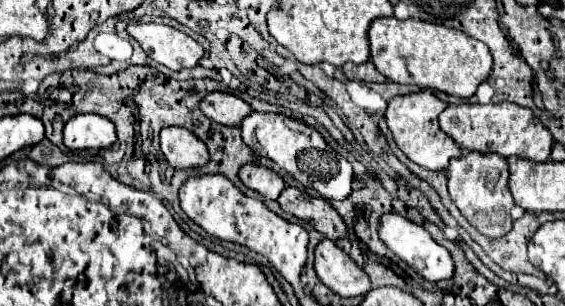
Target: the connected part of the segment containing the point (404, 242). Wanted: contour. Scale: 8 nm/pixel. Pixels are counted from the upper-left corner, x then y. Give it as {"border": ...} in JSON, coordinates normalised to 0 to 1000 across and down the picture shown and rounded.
{"border":[[[680,696],[673,709],[673,755],[669,755],[673,781],[680,788],[680,801],[697,820],[715,859],[722,859],[740,899],[747,899],[758,918],[782,918],[782,912],[796,912],[804,892],[804,853],[796,840],[796,827],[775,801],[758,755],[747,735],[736,735],[729,722],[722,722],[719,709],[704,703],[704,696]]]}

